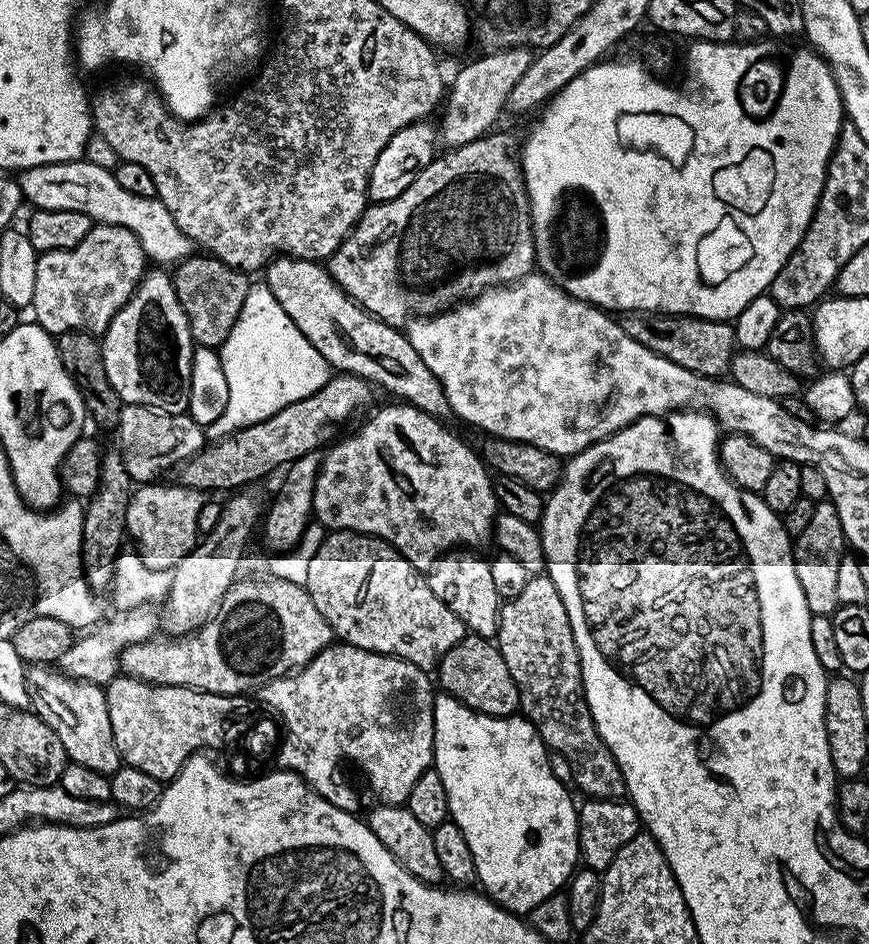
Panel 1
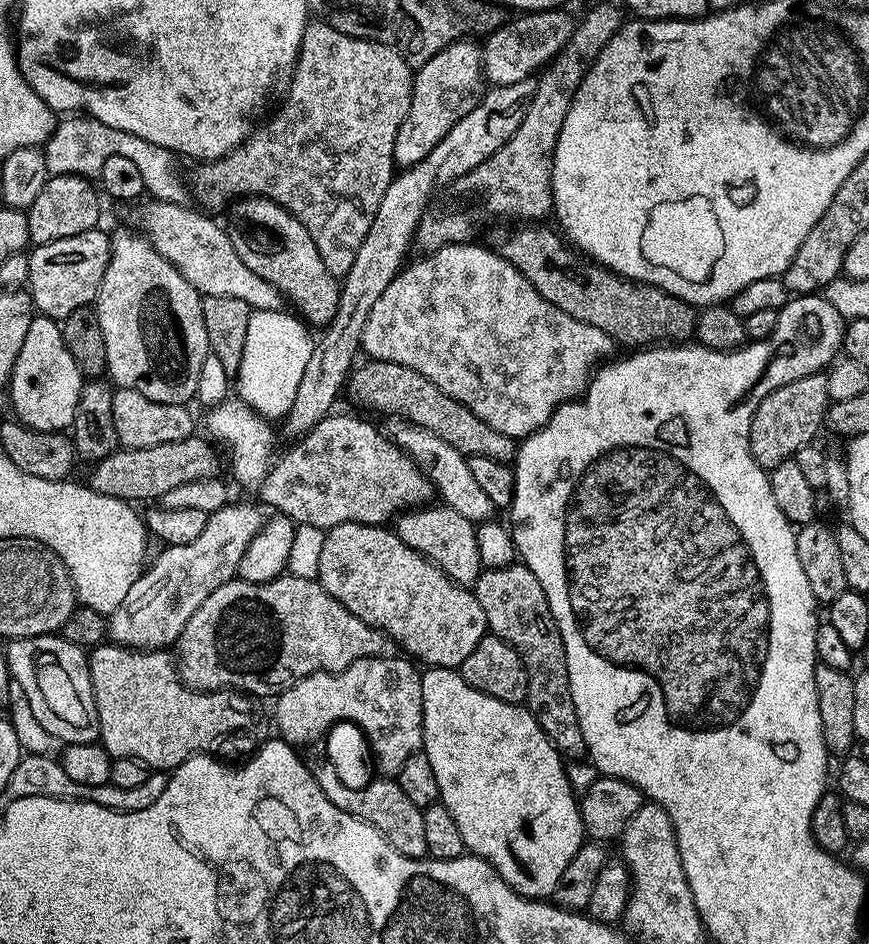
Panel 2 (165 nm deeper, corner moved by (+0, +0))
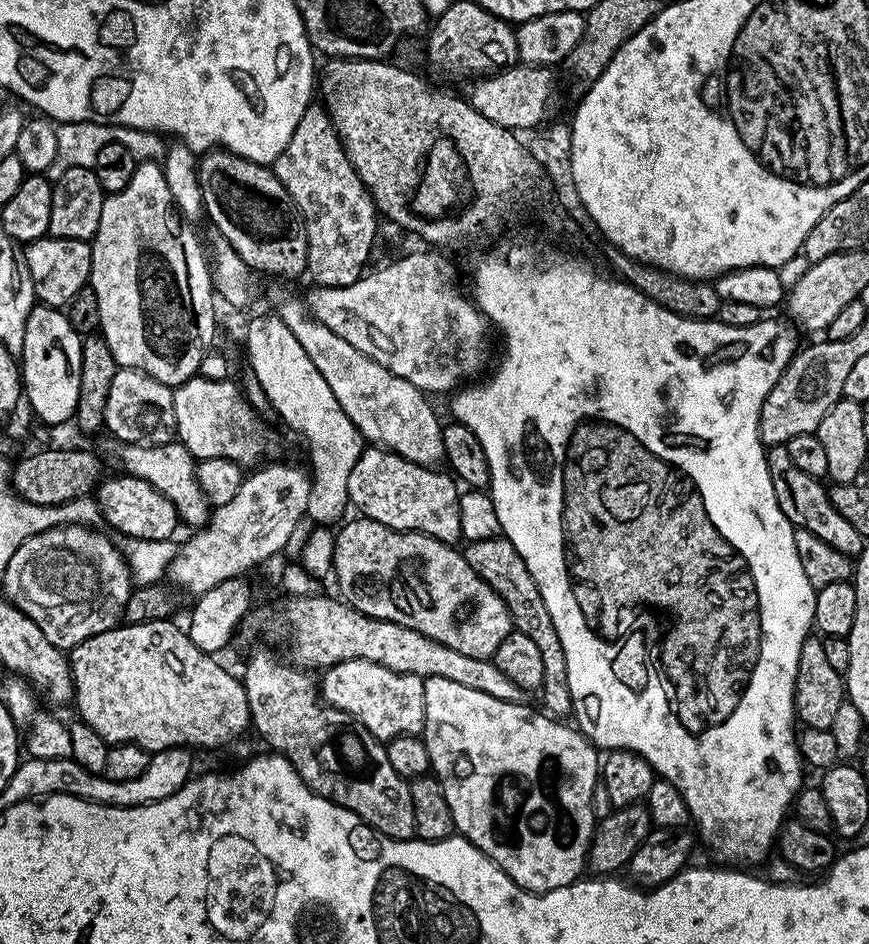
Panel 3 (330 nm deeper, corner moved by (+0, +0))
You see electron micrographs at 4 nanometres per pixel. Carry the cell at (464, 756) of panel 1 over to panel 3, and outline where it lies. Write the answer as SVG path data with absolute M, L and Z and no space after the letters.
M430 678L424 682L424 693L426 694L426 718L424 719L424 731L422 733L424 741L426 742L426 750L430 750L430 762L432 763L432 772L434 773L437 780L440 781L440 785L442 786L442 790L446 794L446 802L450 806L450 814L454 818L454 822L456 823L455 831L459 833L459 835L463 836L465 840L470 841L471 844L474 845L475 848L479 852L484 852L486 855L490 857L490 859L495 862L498 867L500 867L503 872L509 876L511 880L515 882L520 888L525 888L527 892L549 892L550 890L554 890L555 888L561 888L562 886L566 886L567 884L572 884L575 880L581 879L582 873L580 871L585 871L586 868L586 848L582 843L580 844L571 844L570 841L564 840L564 836L572 836L575 832L584 832L587 833L589 831L590 825L597 819L596 812L592 809L592 798L594 802L594 797L598 792L598 781L600 780L600 766L602 763L601 757L598 755L598 749L592 741L587 740L579 730L575 727L569 726L567 728L567 723L561 722L559 719L553 718L543 711L537 710L535 712L532 708L527 708L527 703L521 702L515 704L514 702L502 702L498 698L490 698L490 694L481 694L479 690L470 690L467 686L462 686L458 682L450 682L446 678Z

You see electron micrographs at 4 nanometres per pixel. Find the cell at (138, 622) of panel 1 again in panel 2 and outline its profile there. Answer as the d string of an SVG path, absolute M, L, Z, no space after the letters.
M229 502L209 515L202 534L198 534L194 542L186 542L186 546L165 547L164 553L153 564L151 561L145 567L134 586L130 586L130 594L126 594L126 598L122 598L120 605L107 617L107 635L111 643L137 650L164 650L175 645L186 622L190 622L190 614L194 614L194 610L198 610L198 606L202 606L202 602L206 602L206 598L210 598L210 594L214 594L218 586L222 586L239 573L242 554L246 554L246 546L250 546L265 519L265 513L260 513L252 504Z

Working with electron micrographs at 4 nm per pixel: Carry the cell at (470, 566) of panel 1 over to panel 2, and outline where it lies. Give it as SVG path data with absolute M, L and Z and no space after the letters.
M436 502L431 506L420 506L415 510L399 513L394 520L394 531L399 540L406 542L406 546L439 566L455 584L472 586L480 577L482 565L478 558L476 525L462 518L458 510L448 507L447 504Z

